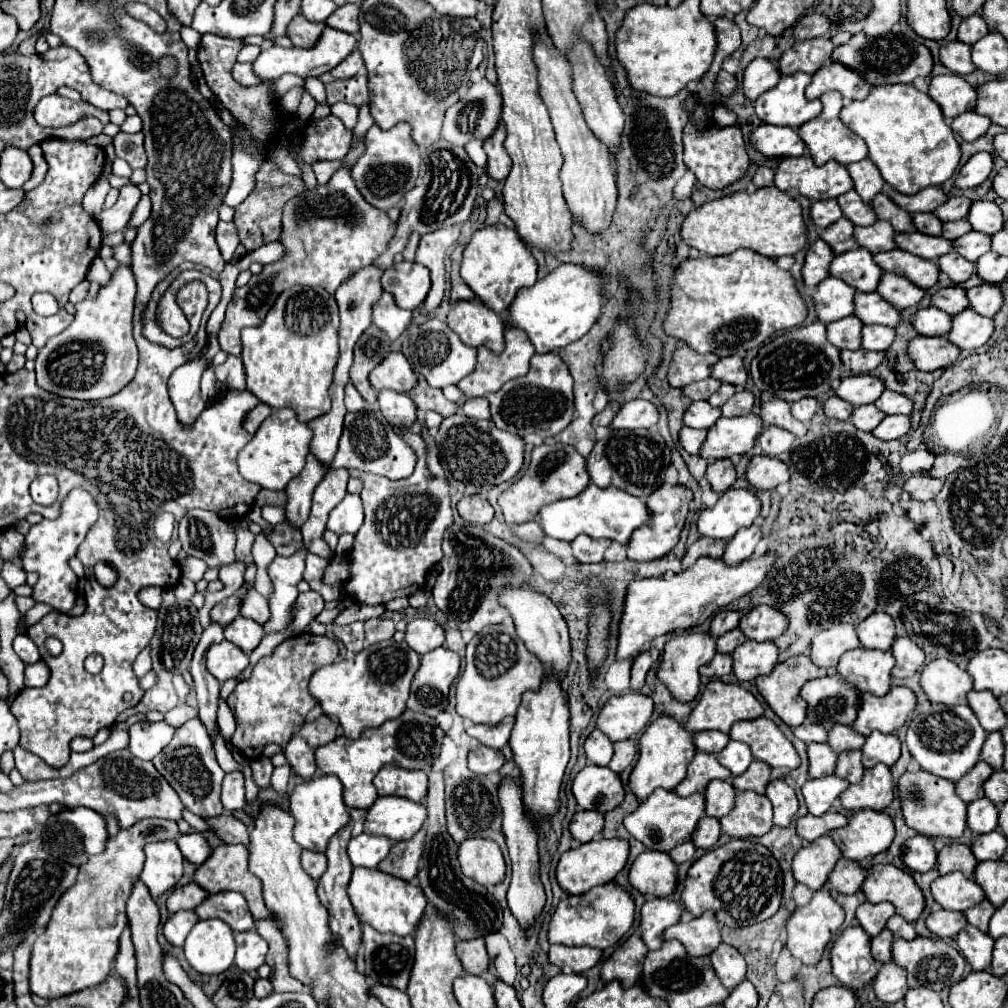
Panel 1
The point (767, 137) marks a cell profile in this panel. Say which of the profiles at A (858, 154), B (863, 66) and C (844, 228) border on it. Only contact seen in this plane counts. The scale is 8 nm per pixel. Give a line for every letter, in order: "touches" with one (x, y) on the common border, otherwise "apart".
A: touches (801, 138)
B: apart
C: apart

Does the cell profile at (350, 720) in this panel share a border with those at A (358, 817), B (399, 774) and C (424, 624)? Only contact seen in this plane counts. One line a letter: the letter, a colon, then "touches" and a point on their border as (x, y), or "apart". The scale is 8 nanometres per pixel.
A: apart
B: apart
C: touches (412, 648)

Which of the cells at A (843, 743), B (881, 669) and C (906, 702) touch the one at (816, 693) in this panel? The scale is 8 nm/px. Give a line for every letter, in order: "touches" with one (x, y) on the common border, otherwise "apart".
A: touches (839, 723)
B: touches (848, 682)
C: touches (857, 709)

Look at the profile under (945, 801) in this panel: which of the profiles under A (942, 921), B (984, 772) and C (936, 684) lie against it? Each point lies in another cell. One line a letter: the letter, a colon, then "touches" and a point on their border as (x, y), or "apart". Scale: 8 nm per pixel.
A: apart
B: touches (959, 796)
C: apart

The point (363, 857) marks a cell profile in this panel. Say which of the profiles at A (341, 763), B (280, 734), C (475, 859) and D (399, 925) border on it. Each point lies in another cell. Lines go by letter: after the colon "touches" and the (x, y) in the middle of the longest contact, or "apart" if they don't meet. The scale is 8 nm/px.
A: apart
B: apart
C: apart
D: touches (365, 866)

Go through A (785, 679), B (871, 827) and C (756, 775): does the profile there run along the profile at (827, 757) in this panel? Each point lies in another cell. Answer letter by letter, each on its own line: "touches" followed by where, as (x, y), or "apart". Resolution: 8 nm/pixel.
A: apart
B: apart
C: apart

